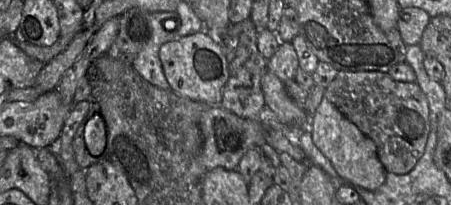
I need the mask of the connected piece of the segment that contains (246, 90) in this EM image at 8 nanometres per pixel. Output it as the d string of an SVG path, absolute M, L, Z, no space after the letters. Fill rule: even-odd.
M248 18L228 27L222 37L218 37L228 63L229 79L223 91L220 107L227 109L245 119L259 120L265 109L265 99L262 90L262 77L267 69L267 59L260 53L257 45L257 29Z

